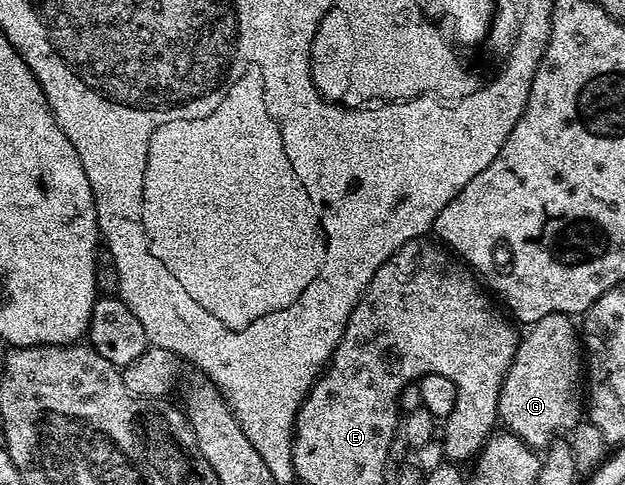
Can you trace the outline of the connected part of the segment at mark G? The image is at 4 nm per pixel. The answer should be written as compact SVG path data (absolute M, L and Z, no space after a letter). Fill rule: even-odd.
M549 314L530 325L526 332L518 341L515 358L501 385L497 411L508 431L528 446L541 450L560 437L557 435L571 432L574 425L580 423L583 414L583 402L579 400L579 386L583 384L583 346L574 319L563 314Z

